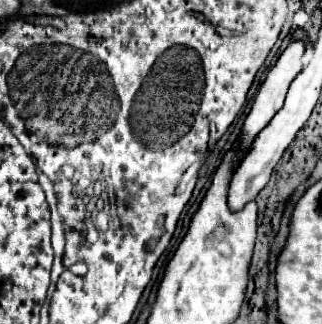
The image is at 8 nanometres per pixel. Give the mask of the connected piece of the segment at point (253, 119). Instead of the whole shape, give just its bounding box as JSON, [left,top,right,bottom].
[239,41,305,161]

